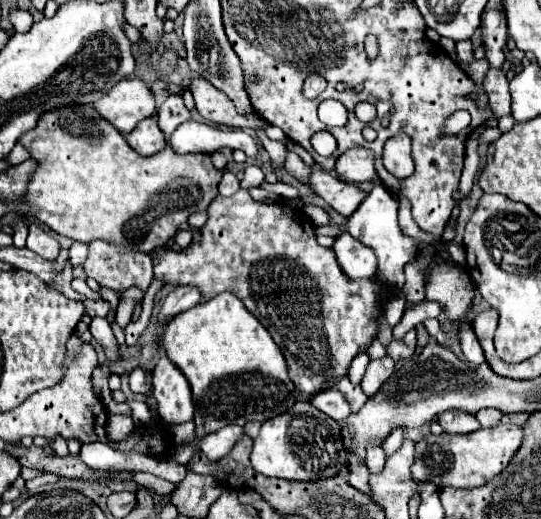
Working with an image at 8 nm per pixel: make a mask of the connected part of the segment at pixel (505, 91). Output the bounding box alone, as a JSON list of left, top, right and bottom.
[483,69,511,121]

